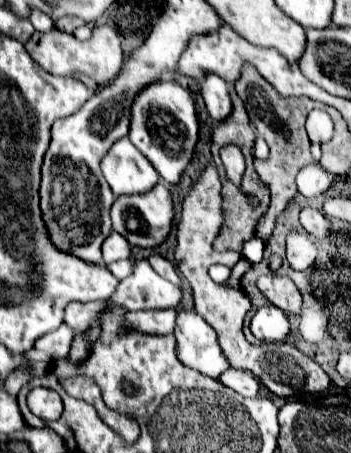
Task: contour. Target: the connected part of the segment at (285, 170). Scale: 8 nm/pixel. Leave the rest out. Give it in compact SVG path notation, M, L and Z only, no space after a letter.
M244 68L244 76L236 84L238 84L238 96L242 98L248 116L252 116L252 124L256 126L258 134L270 146L270 160L268 162L260 162L260 160L254 162L260 180L270 188L271 192L270 208L268 208L264 220L260 220L258 230L256 230L256 236L266 244L272 236L276 218L288 206L288 202L298 194L296 174L306 165L319 165L319 161L310 154L310 140L308 140L308 134L304 130L304 120L306 120L308 112L316 108L316 102L306 98L306 96L282 100L282 96L258 72L252 72L252 68Z

